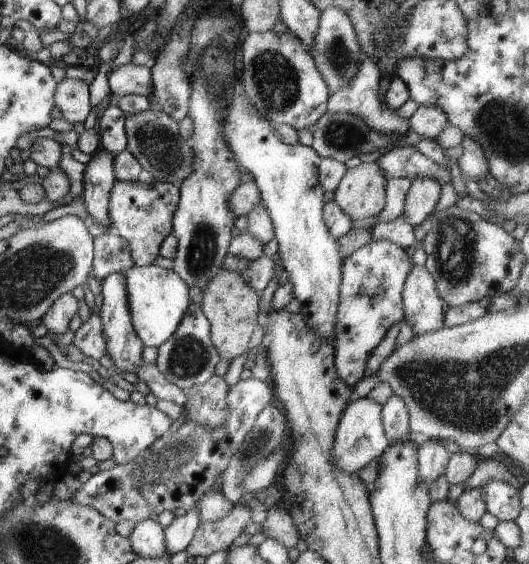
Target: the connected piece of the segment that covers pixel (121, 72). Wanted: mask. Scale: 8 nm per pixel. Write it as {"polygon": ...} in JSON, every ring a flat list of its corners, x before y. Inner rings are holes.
{"polygon":[[118,65,107,74,111,93,148,96,151,93,151,68,145,65]]}

